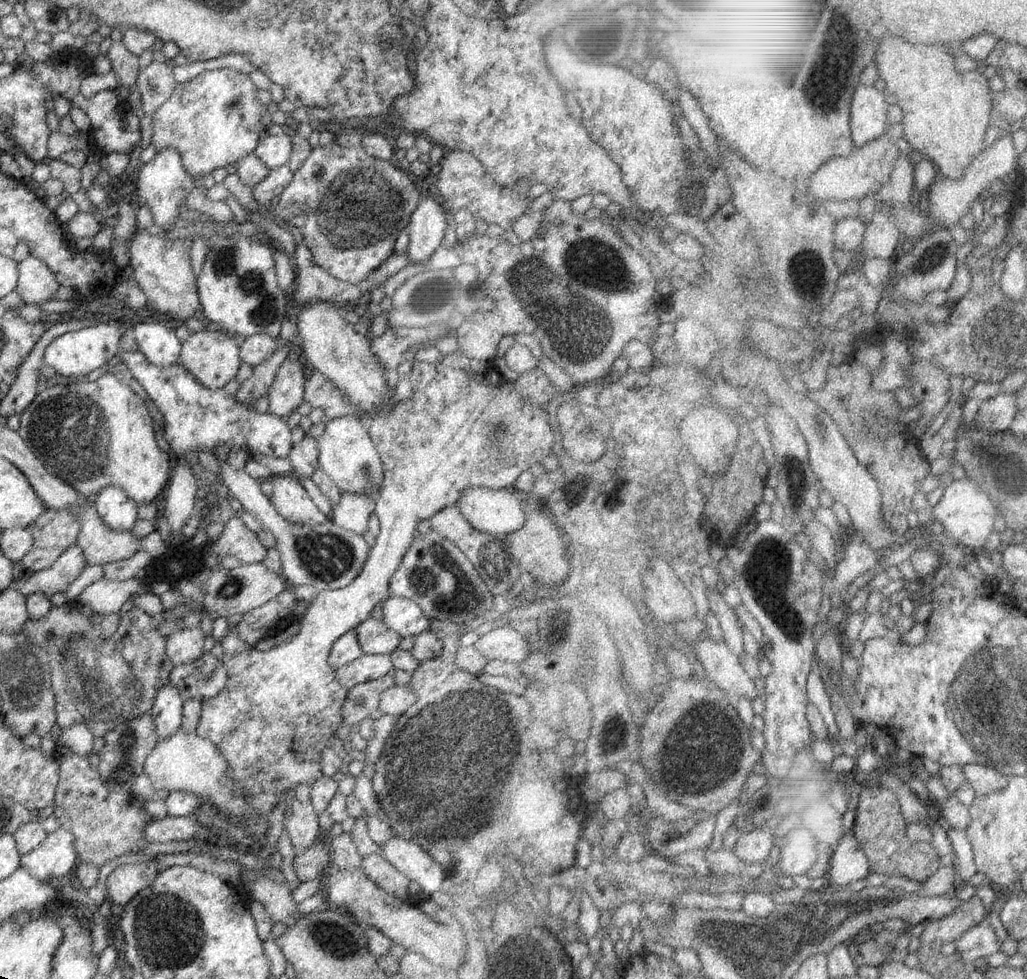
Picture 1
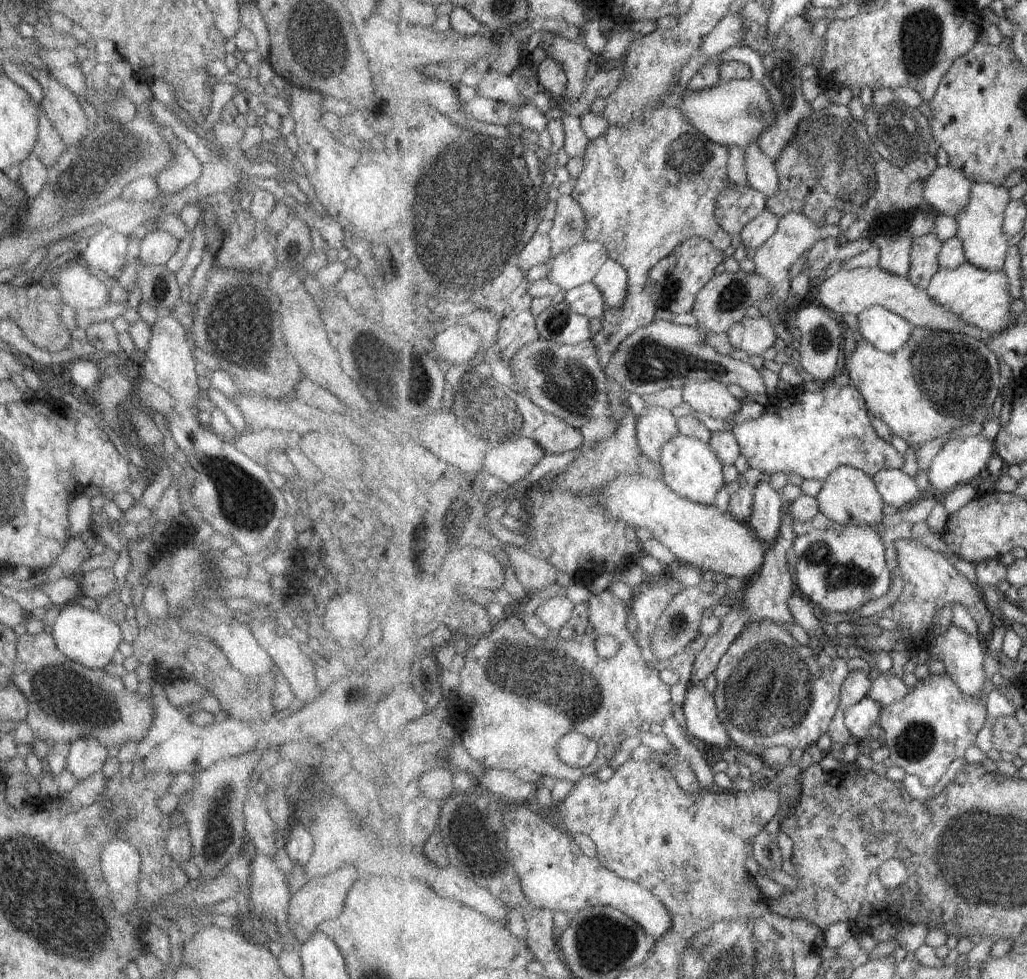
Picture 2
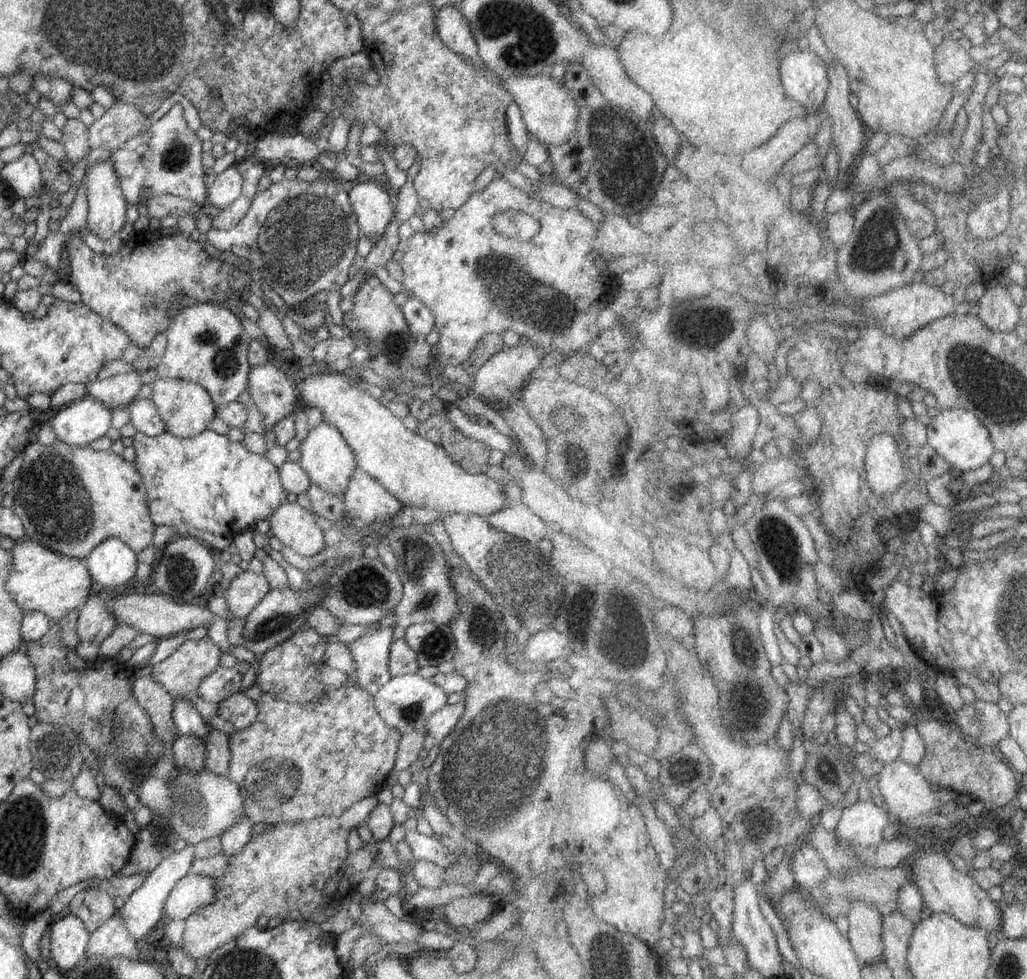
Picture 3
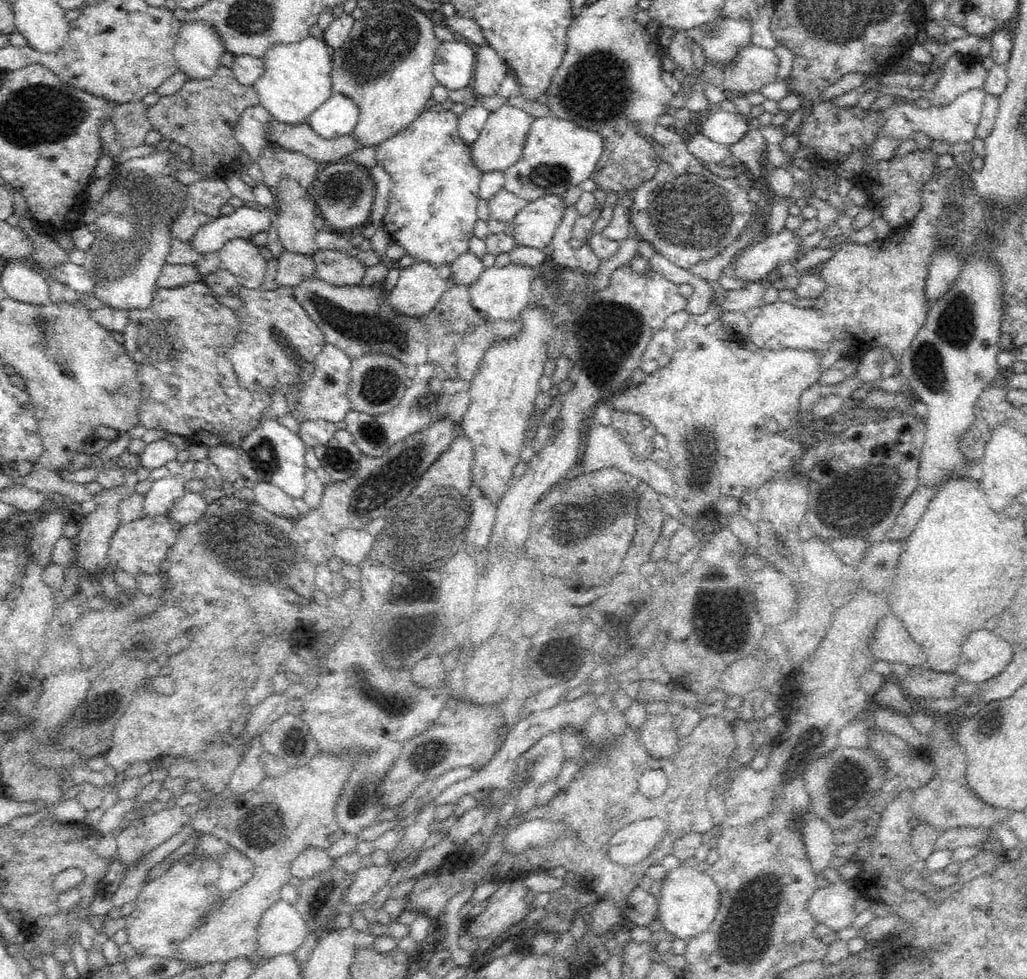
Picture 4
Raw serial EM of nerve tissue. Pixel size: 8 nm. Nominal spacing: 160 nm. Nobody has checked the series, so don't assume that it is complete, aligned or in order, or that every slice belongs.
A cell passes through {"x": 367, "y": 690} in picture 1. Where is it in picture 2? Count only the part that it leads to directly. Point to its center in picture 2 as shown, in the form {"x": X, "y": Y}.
{"x": 569, "y": 230}

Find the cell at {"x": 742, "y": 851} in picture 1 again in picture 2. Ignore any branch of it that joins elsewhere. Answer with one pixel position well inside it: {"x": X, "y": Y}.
{"x": 155, "y": 248}

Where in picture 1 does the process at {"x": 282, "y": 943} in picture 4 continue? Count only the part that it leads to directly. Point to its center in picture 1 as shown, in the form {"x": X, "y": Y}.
{"x": 799, "y": 851}

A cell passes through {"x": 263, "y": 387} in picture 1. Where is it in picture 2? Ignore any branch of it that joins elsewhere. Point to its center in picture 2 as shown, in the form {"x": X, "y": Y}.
{"x": 768, "y": 597}

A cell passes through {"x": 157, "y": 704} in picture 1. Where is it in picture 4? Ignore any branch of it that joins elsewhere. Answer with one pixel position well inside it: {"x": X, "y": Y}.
{"x": 245, "y": 221}

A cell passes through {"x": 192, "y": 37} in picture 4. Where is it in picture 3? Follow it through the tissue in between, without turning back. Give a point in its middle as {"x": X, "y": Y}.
{"x": 12, "y": 673}

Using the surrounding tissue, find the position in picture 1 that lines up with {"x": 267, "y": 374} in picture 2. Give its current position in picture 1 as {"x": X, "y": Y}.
{"x": 698, "y": 690}

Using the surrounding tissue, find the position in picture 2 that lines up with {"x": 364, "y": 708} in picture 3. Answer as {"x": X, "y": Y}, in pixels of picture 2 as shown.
{"x": 612, "y": 244}

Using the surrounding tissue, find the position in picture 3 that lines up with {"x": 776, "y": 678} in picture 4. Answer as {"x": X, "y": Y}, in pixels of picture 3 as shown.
{"x": 770, "y": 292}

